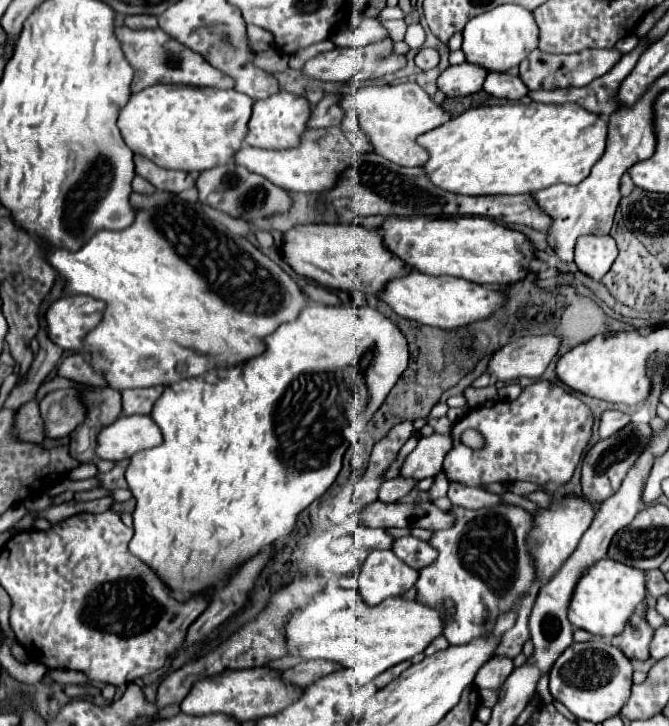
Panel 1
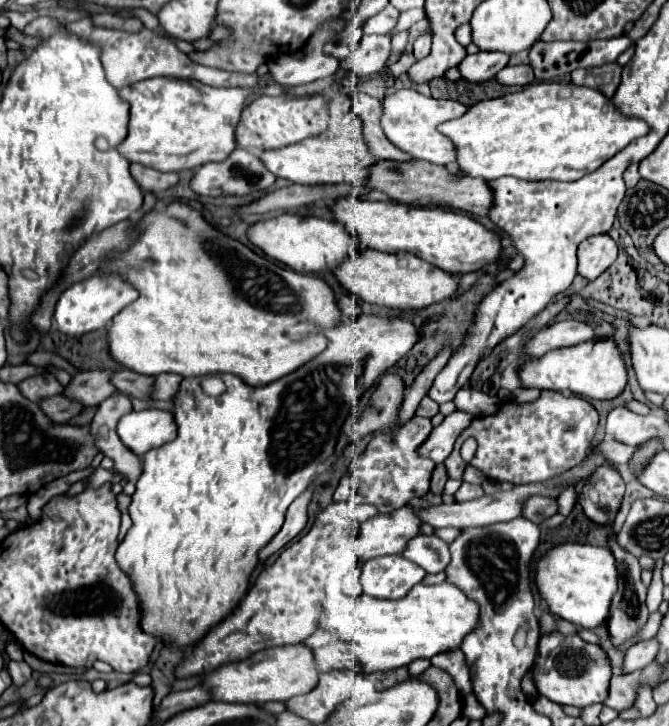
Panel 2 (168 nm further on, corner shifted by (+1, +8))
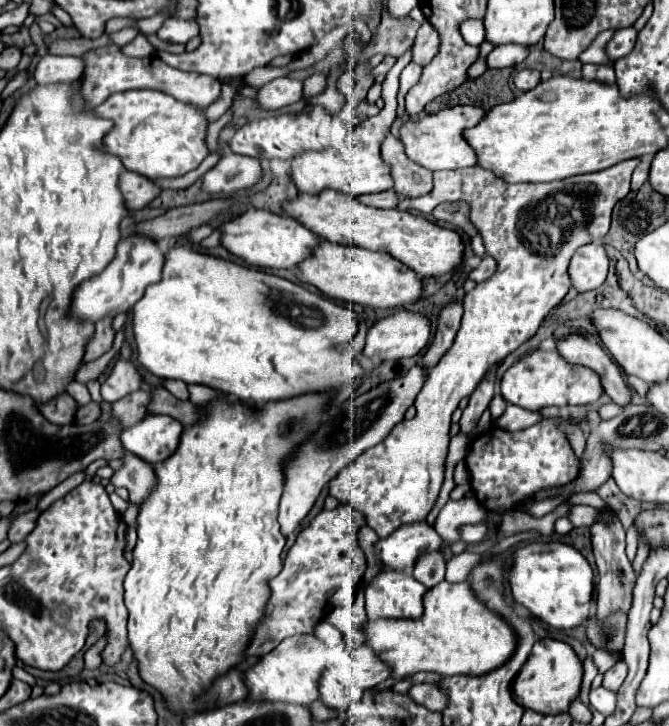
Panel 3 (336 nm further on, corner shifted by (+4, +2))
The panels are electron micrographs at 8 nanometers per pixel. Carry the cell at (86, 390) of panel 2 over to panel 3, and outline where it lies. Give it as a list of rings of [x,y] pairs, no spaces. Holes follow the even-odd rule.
[[[117,360],[113,372],[101,386],[101,396],[107,402],[117,402],[119,398],[127,396],[129,392],[139,390],[141,384],[143,384],[143,378],[141,378],[139,370],[135,368],[135,364],[127,362],[127,360]]]

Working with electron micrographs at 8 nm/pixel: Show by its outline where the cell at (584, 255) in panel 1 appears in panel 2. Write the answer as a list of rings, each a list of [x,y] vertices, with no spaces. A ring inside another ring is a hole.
[[[608,234],[586,238],[578,246],[578,274],[596,280],[618,256],[618,246]]]

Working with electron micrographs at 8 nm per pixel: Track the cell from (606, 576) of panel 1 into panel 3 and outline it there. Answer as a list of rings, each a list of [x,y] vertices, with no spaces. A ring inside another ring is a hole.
[[[531,542],[527,546],[517,548],[513,554],[513,568],[509,574],[509,586],[511,594],[517,604],[525,606],[533,616],[543,620],[545,624],[553,628],[575,628],[581,626],[595,604],[595,582],[593,582],[593,570],[589,562],[573,548],[561,542]]]

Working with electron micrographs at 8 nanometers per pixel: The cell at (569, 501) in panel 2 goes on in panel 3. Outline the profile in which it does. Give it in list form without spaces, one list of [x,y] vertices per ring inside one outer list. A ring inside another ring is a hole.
[[[577,504],[575,508],[571,508],[571,514],[569,514],[569,520],[573,522],[573,526],[585,526],[585,528],[591,528],[593,524],[597,524],[601,520],[601,510],[597,508],[591,508],[591,506],[581,506]]]

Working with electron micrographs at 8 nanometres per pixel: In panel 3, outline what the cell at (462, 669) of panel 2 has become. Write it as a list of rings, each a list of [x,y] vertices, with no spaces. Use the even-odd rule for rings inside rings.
[[[415,684],[409,688],[409,698],[413,702],[425,706],[427,710],[443,710],[447,706],[447,696],[441,692],[437,684]]]

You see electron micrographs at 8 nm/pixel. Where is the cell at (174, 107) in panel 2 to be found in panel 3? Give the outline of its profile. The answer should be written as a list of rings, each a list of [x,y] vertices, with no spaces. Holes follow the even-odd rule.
[[[157,90],[119,92],[119,94],[109,96],[95,110],[103,118],[113,120],[113,130],[109,130],[109,134],[105,136],[105,150],[109,150],[109,154],[121,158],[121,162],[123,162],[123,166],[127,170],[137,172],[137,174],[141,174],[141,176],[145,176],[149,180],[183,176],[183,174],[195,170],[203,162],[203,158],[209,154],[207,144],[205,144],[207,120],[203,116],[203,112],[189,106],[189,104],[183,104],[183,102],[175,100],[169,94],[163,94],[163,92],[157,92]]]

